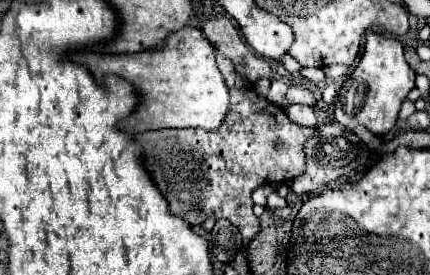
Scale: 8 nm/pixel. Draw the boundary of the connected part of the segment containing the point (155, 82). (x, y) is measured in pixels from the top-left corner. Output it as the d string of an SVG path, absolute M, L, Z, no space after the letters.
M185 26L177 30L163 42L159 50L145 50L139 54L97 54L97 52L73 52L67 54L67 60L83 64L95 78L95 82L103 82L105 76L115 74L139 92L141 104L133 110L129 118L119 122L119 130L127 134L141 134L145 130L161 130L161 128L205 128L217 130L227 114L229 90L225 86L223 76L215 64L215 50L207 36L197 30Z

